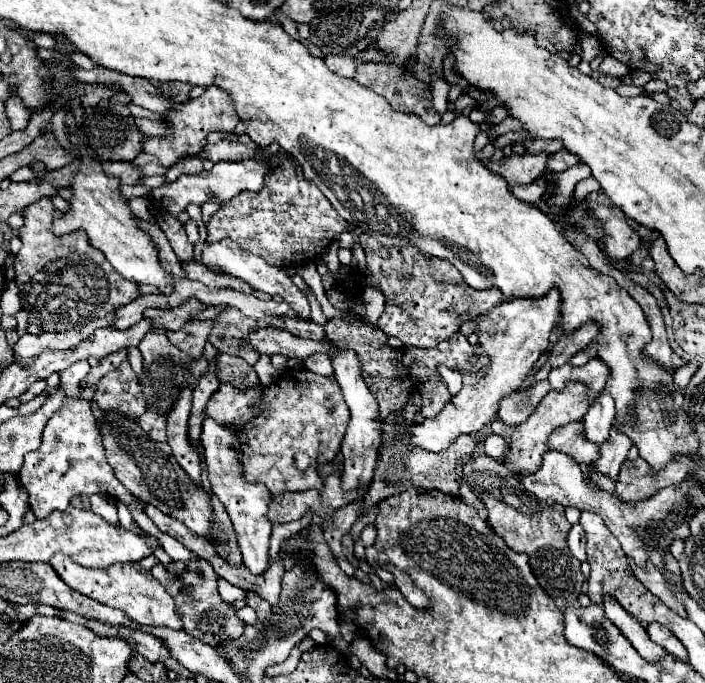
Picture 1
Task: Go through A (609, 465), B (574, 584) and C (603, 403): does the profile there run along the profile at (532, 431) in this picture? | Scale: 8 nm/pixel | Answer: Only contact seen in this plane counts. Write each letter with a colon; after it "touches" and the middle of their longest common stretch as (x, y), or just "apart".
A: apart
B: touches (508, 469)
C: touches (586, 412)

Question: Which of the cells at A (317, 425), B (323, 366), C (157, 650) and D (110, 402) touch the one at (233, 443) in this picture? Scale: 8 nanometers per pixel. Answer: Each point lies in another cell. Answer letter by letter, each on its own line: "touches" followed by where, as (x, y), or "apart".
A: touches (243, 467)
B: apart
C: apart
D: apart

